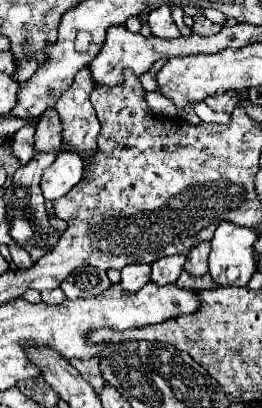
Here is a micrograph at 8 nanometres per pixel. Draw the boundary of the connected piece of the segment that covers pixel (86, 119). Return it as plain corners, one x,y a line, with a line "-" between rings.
85,67
75,75
73,85
59,97
59,101
55,105
55,111
59,113
59,119
61,119
61,125
63,125
63,147
65,147
65,151
73,151
83,159
85,177
89,175
87,173
89,157
97,151
97,135
99,135
99,121
97,121
97,115
95,115
95,111
91,107
91,101
89,101
91,91
93,91
93,81
91,81
89,69

